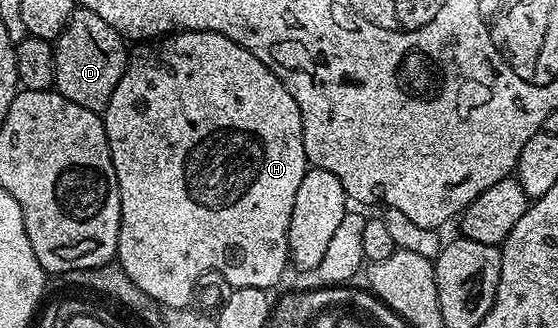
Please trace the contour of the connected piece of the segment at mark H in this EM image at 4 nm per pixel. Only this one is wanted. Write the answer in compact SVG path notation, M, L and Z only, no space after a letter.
M178 31L172 35L166 35L160 39L154 39L148 43L141 43L136 46L137 49L128 54L125 70L119 79L119 83L115 87L115 95L111 95L111 103L105 108L103 120L105 123L105 134L107 135L107 143L111 151L111 159L115 167L115 175L117 176L117 186L121 192L121 226L119 227L119 239L117 240L117 256L122 271L131 279L131 283L135 283L135 287L139 287L139 291L143 291L152 301L158 305L167 307L175 307L176 309L184 309L193 300L193 288L199 279L199 275L203 275L207 271L219 271L219 275L223 275L227 279L227 283L233 289L242 289L243 287L255 287L256 289L272 290L272 285L277 285L281 281L281 276L285 273L285 268L290 268L289 259L289 224L291 223L291 207L295 207L295 195L299 191L299 183L303 183L303 175L307 168L305 159L305 148L303 147L303 123L299 115L299 107L295 103L295 99L291 95L291 91L287 91L287 87L283 87L280 79L269 70L263 63L259 63L259 59L255 59L255 55L251 55L251 51L247 51L243 47L239 47L239 43L235 43L231 39L227 39L218 33L208 33L207 31L191 31L190 33Z

